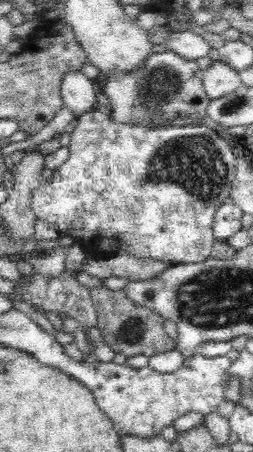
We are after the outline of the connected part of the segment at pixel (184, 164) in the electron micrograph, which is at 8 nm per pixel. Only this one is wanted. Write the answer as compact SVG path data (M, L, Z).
M99 110L84 113L70 133L68 160L52 171L53 181L33 189L30 201L35 217L77 239L83 251L95 257L131 254L137 258L176 263L201 263L211 257L216 242L212 223L216 209L231 198L236 156L213 124L141 127L115 123Z

